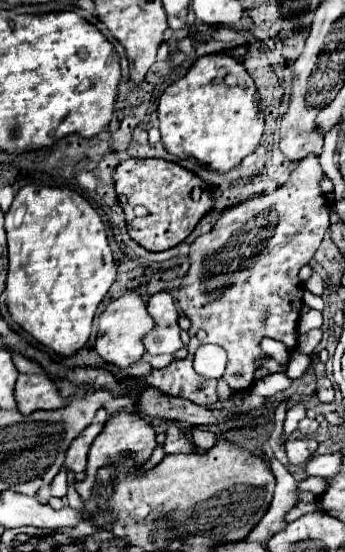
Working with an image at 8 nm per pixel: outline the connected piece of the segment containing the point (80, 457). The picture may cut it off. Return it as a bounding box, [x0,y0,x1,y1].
[63,411,107,473]

